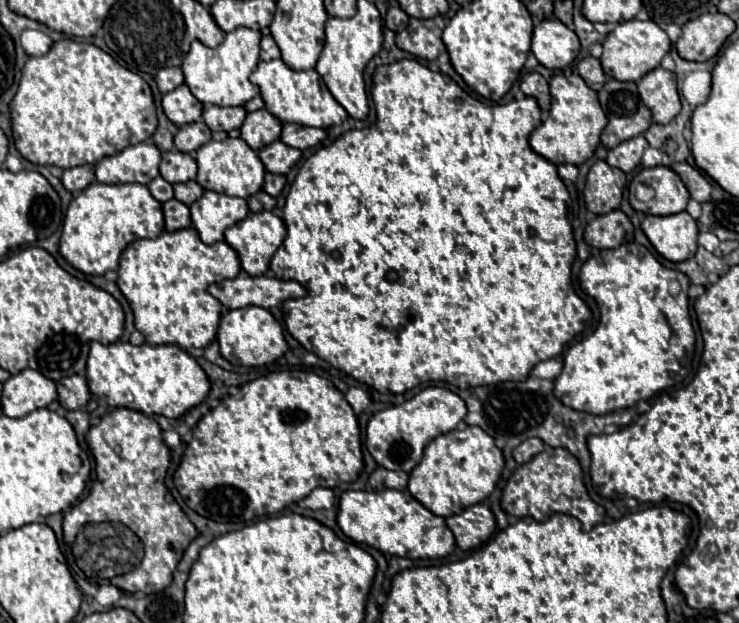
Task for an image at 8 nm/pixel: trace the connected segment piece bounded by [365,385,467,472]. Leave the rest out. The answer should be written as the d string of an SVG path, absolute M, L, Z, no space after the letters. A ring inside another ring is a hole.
M429 385L401 406L393 406L373 414L367 422L365 446L379 466L387 470L411 472L419 464L425 446L433 442L437 436L457 428L465 414L465 402L457 394L453 394L447 388Z

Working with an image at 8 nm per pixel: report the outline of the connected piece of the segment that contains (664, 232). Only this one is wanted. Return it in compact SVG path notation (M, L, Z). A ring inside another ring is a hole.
M687 214L647 216L641 228L653 248L671 262L683 262L697 252L697 222Z

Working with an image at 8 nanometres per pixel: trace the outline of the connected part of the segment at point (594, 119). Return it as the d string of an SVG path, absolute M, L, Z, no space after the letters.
M555 74L549 80L549 90L551 90L549 118L539 128L533 130L529 144L539 156L547 158L553 164L567 162L579 166L593 156L599 144L599 134L607 124L607 116L599 106L597 92L593 92L583 82L583 78L579 78L579 74L571 74L571 76Z

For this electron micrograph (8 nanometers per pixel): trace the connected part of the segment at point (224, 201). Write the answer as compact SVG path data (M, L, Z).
M203 192L203 196L189 206L193 228L205 244L215 244L223 240L225 228L243 220L249 214L247 202L243 198L233 198L217 192Z

